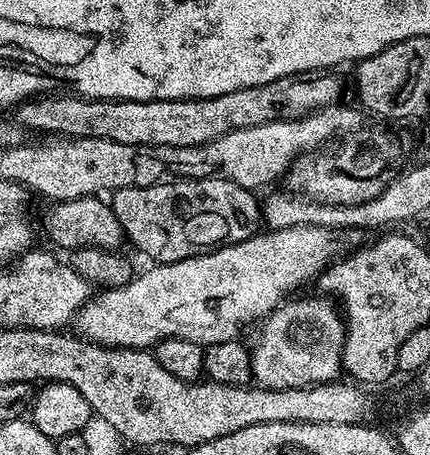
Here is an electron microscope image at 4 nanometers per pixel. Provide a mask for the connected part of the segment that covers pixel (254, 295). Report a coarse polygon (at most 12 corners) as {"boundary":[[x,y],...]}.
{"boundary":[[258,232],[150,265],[77,313],[101,346],[234,341],[351,246]]}

